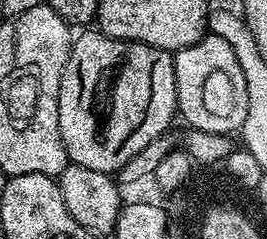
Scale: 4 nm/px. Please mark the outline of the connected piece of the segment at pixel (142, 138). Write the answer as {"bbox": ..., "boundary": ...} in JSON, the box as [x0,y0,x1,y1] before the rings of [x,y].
{"bbox":[58,29,178,176],"boundary":[[[86,29],[82,36],[70,45],[70,56],[64,65],[64,73],[58,90],[58,116],[60,137],[66,150],[66,158],[84,169],[96,169],[113,176],[144,145],[163,138],[170,122],[176,119],[178,98],[174,57],[169,51],[149,47],[146,43],[133,43],[130,39],[113,39],[97,29]]]}

